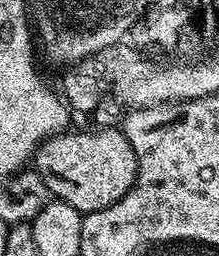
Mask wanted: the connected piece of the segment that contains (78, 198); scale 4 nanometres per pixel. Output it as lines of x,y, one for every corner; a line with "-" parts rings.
95,127
92,133
64,131
47,138
33,158
52,198
77,207
81,214
108,209
133,187
137,175
137,155
119,127

